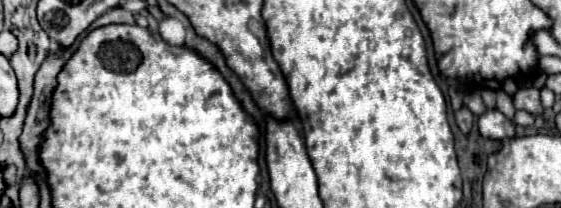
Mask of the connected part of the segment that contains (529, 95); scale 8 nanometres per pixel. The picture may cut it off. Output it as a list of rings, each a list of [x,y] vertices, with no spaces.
[[[519,88],[515,94],[513,94],[513,104],[517,110],[527,110],[535,116],[541,116],[543,108],[541,108],[541,102],[539,102],[539,90],[537,88]]]

